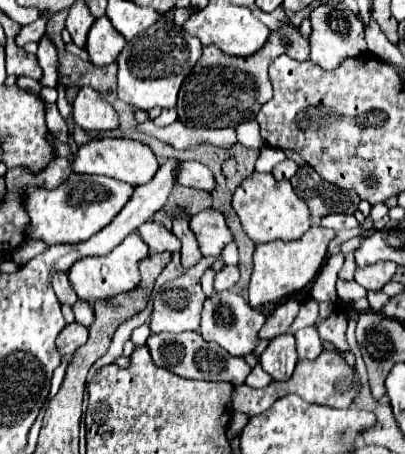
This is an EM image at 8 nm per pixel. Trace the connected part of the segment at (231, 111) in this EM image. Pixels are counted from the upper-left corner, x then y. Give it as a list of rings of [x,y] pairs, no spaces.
[[[293,22],[281,24],[269,34],[261,50],[245,58],[227,56],[217,46],[205,46],[203,56],[183,80],[177,102],[179,120],[189,128],[235,128],[237,124],[255,118],[259,108],[273,96],[267,68],[281,54],[297,60],[309,58],[309,40],[303,38],[301,30]]]

